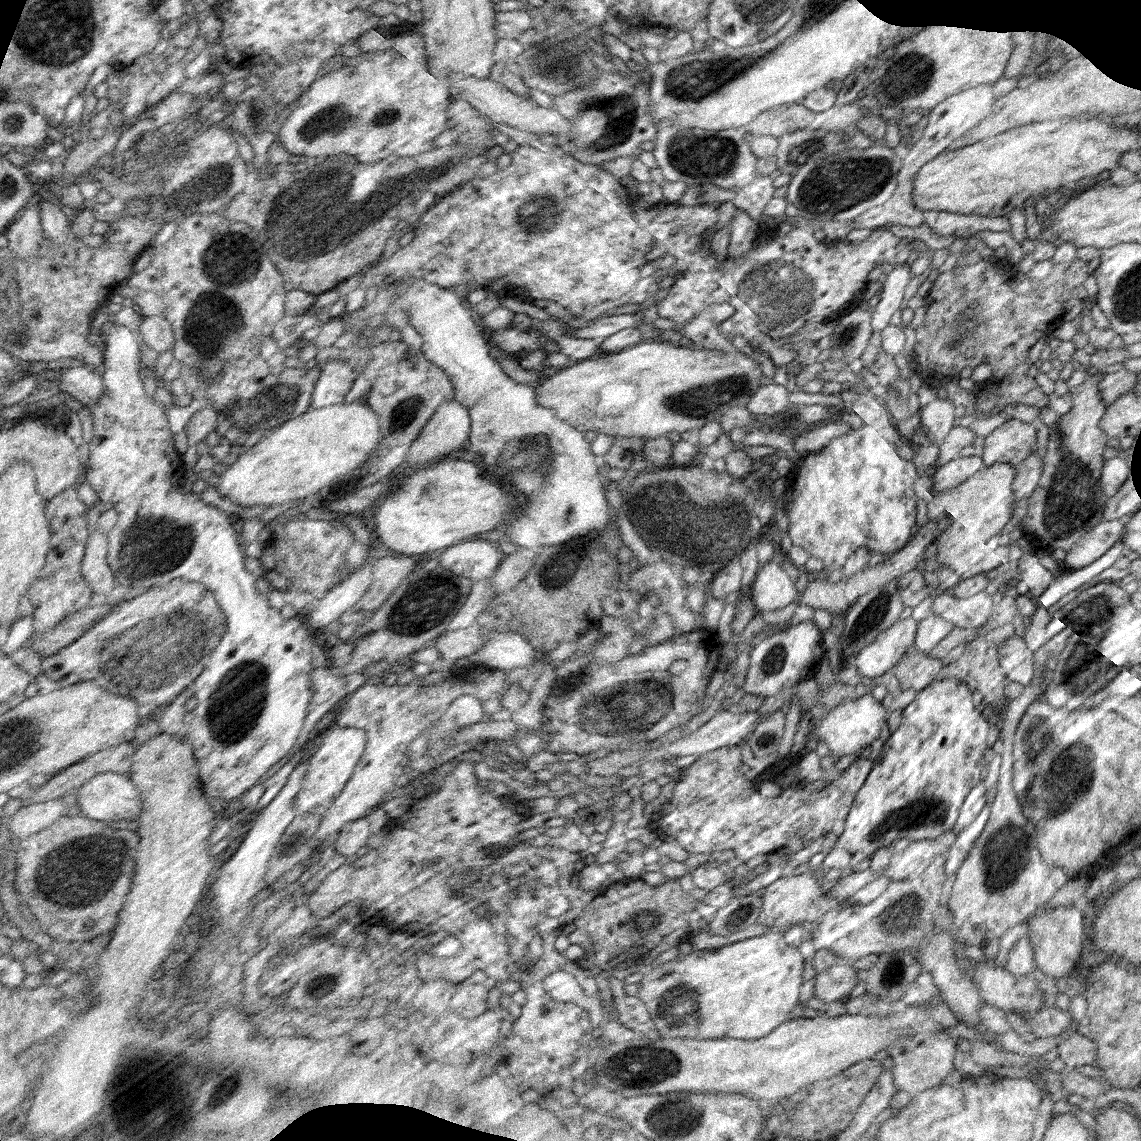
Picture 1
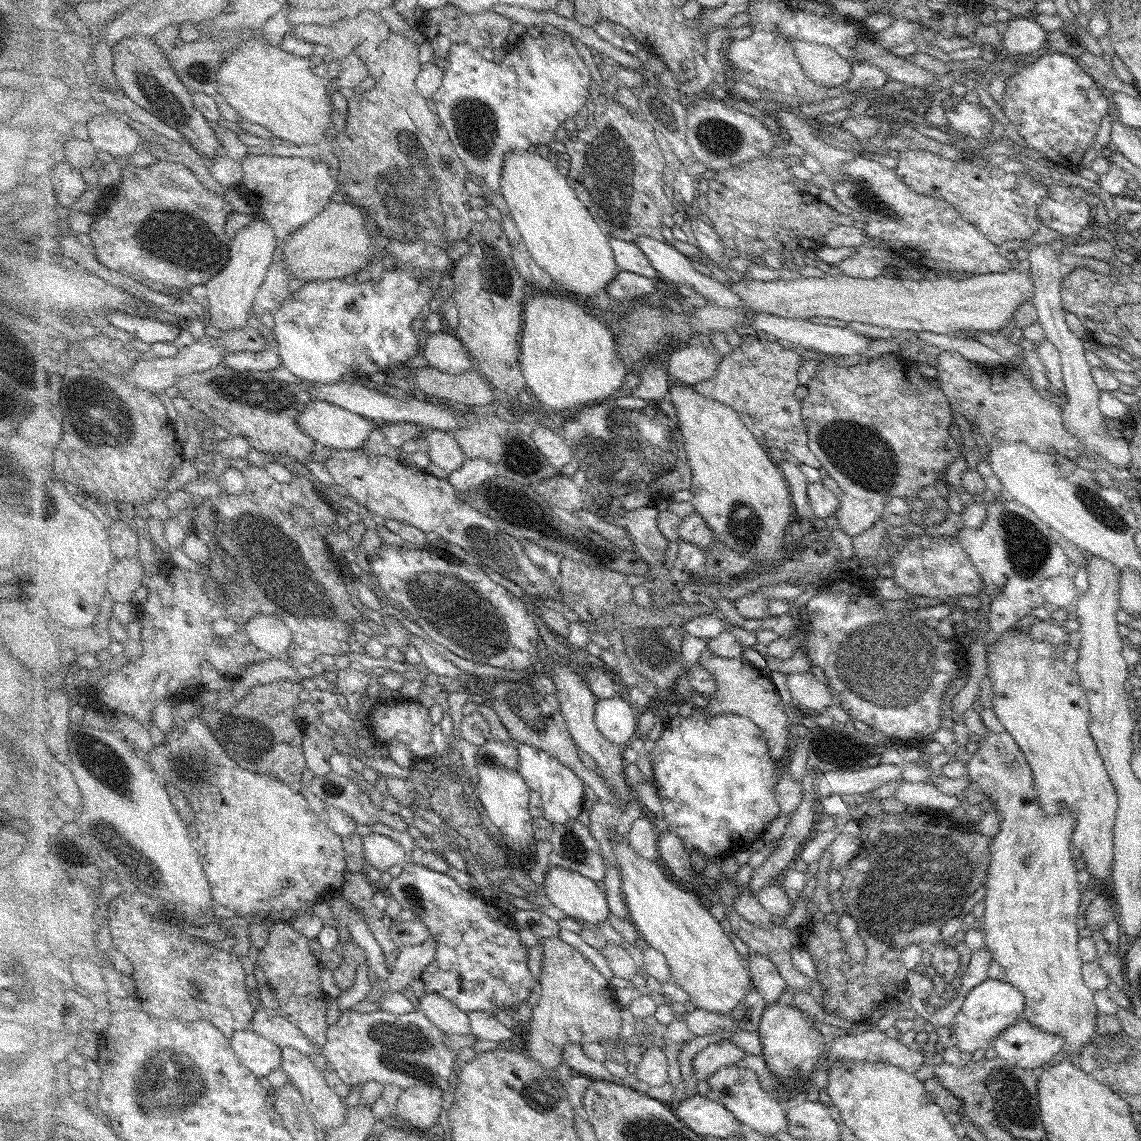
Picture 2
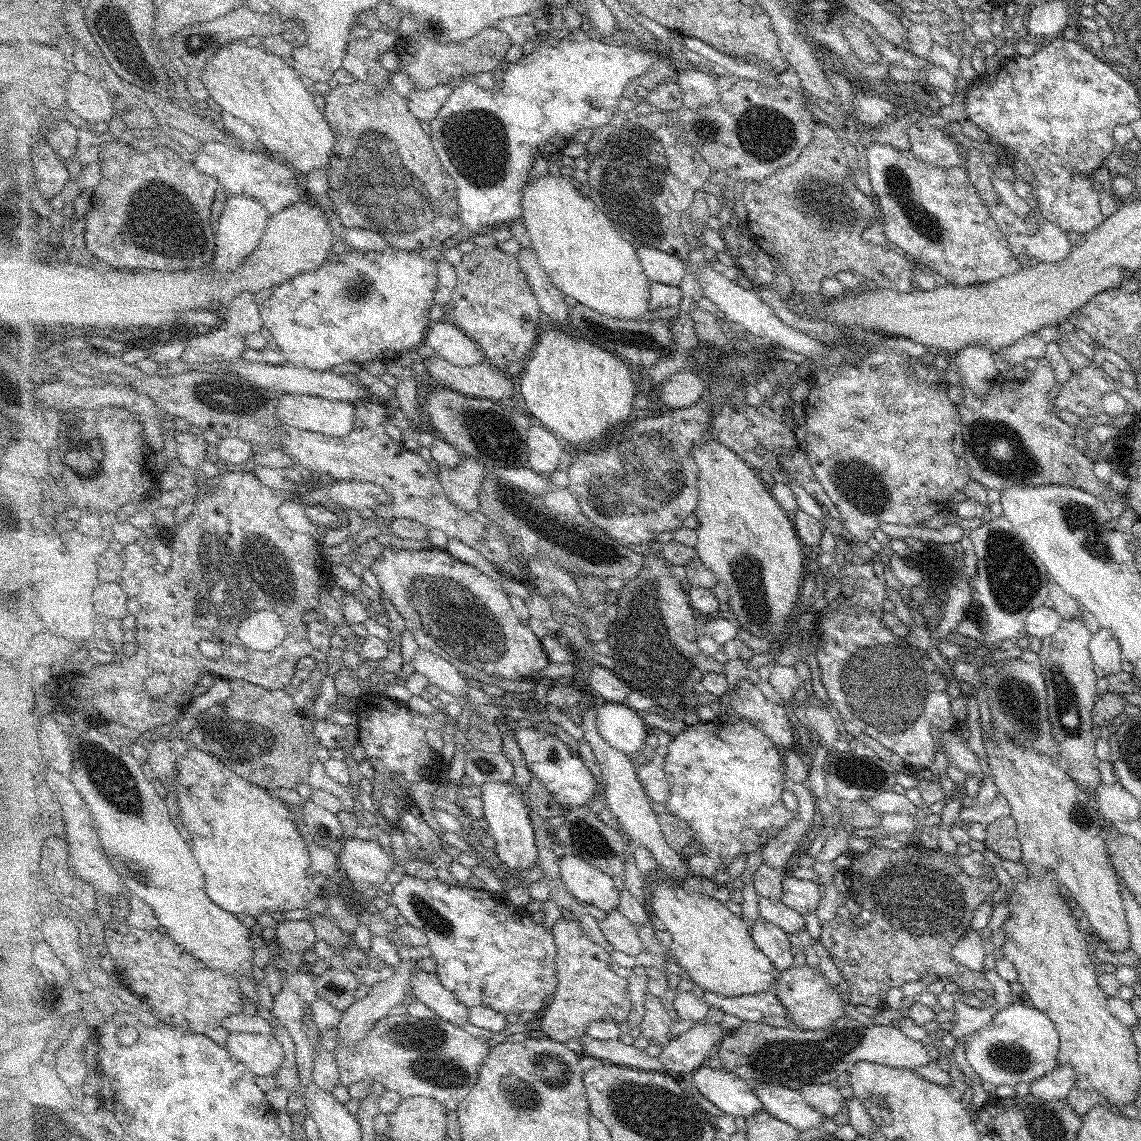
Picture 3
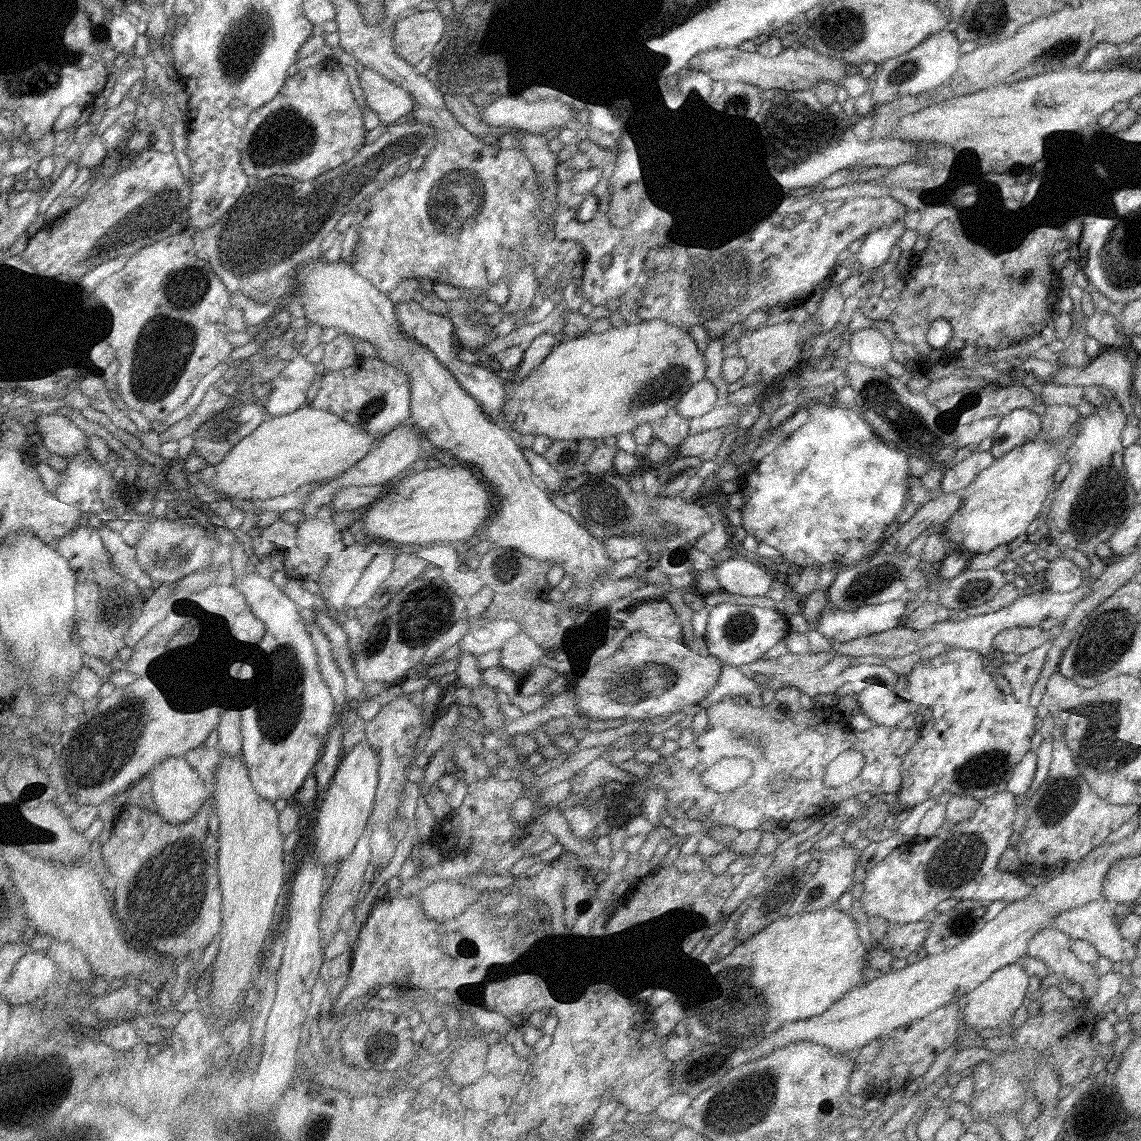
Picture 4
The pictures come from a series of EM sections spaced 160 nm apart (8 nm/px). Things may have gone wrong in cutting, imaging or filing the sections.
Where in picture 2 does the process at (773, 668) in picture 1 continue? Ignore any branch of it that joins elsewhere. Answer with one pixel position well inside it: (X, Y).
(562, 795)

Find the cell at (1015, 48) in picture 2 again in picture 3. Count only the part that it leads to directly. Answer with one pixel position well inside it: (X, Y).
(1049, 18)

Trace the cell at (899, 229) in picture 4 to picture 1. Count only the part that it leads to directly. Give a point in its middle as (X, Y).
(897, 281)

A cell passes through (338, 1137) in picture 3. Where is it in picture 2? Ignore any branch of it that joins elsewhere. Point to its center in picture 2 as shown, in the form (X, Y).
(327, 1110)

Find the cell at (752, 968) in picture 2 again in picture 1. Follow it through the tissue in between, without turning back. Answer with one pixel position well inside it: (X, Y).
(948, 474)

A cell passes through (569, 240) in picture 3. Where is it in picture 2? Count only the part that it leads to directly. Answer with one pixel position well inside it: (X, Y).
(563, 234)

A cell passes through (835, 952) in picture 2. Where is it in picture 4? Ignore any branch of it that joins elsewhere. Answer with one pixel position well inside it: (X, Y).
(993, 292)

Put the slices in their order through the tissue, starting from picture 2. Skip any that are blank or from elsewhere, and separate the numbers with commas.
2, 3, 1, 4

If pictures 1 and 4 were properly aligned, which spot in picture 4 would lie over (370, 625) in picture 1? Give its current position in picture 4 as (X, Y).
(381, 628)

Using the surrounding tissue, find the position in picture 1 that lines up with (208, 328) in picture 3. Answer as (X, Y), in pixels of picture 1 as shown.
(212, 857)

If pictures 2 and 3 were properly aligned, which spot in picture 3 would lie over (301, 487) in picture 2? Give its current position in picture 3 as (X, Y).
(290, 487)

